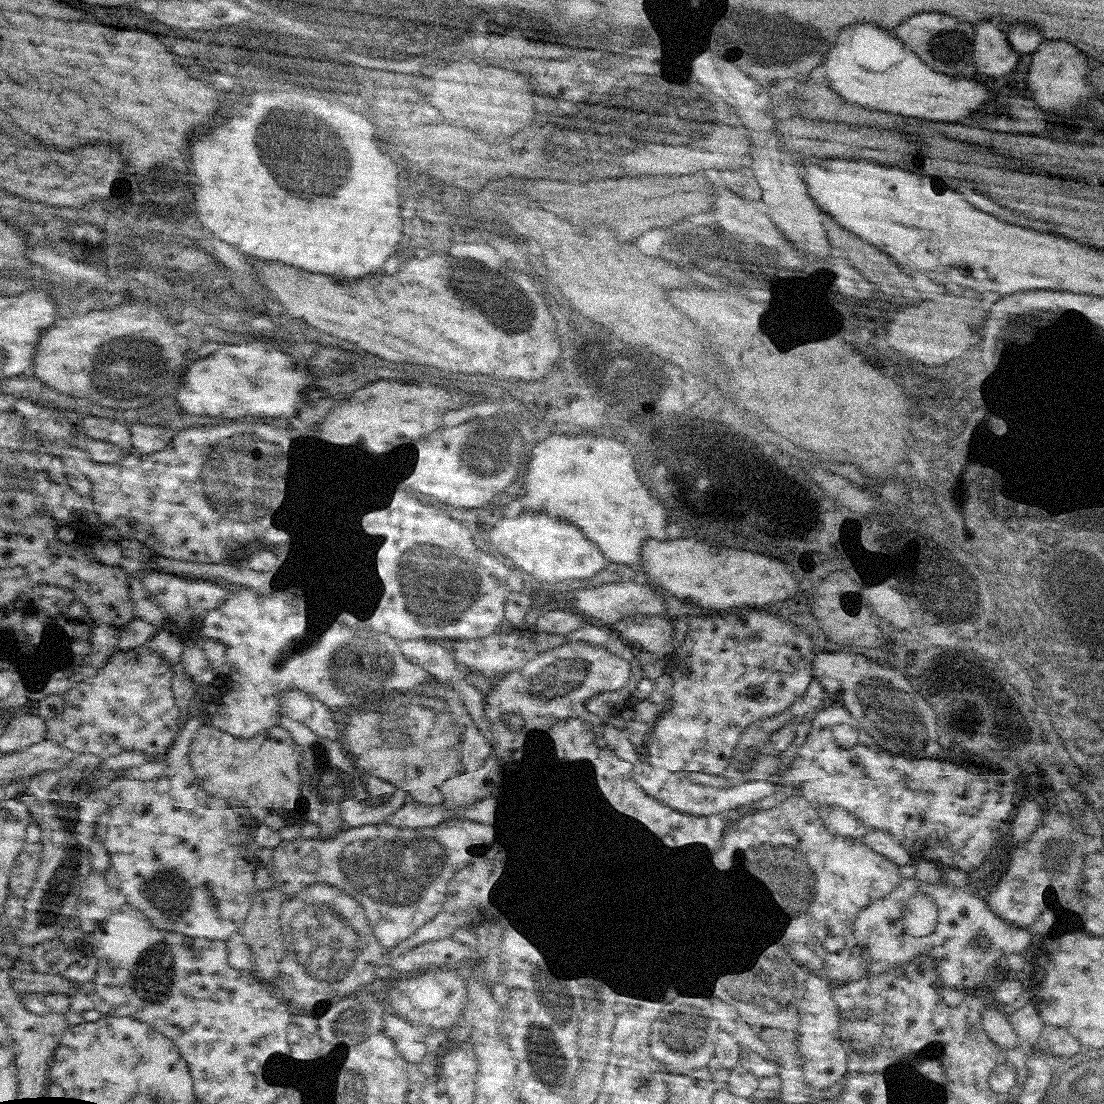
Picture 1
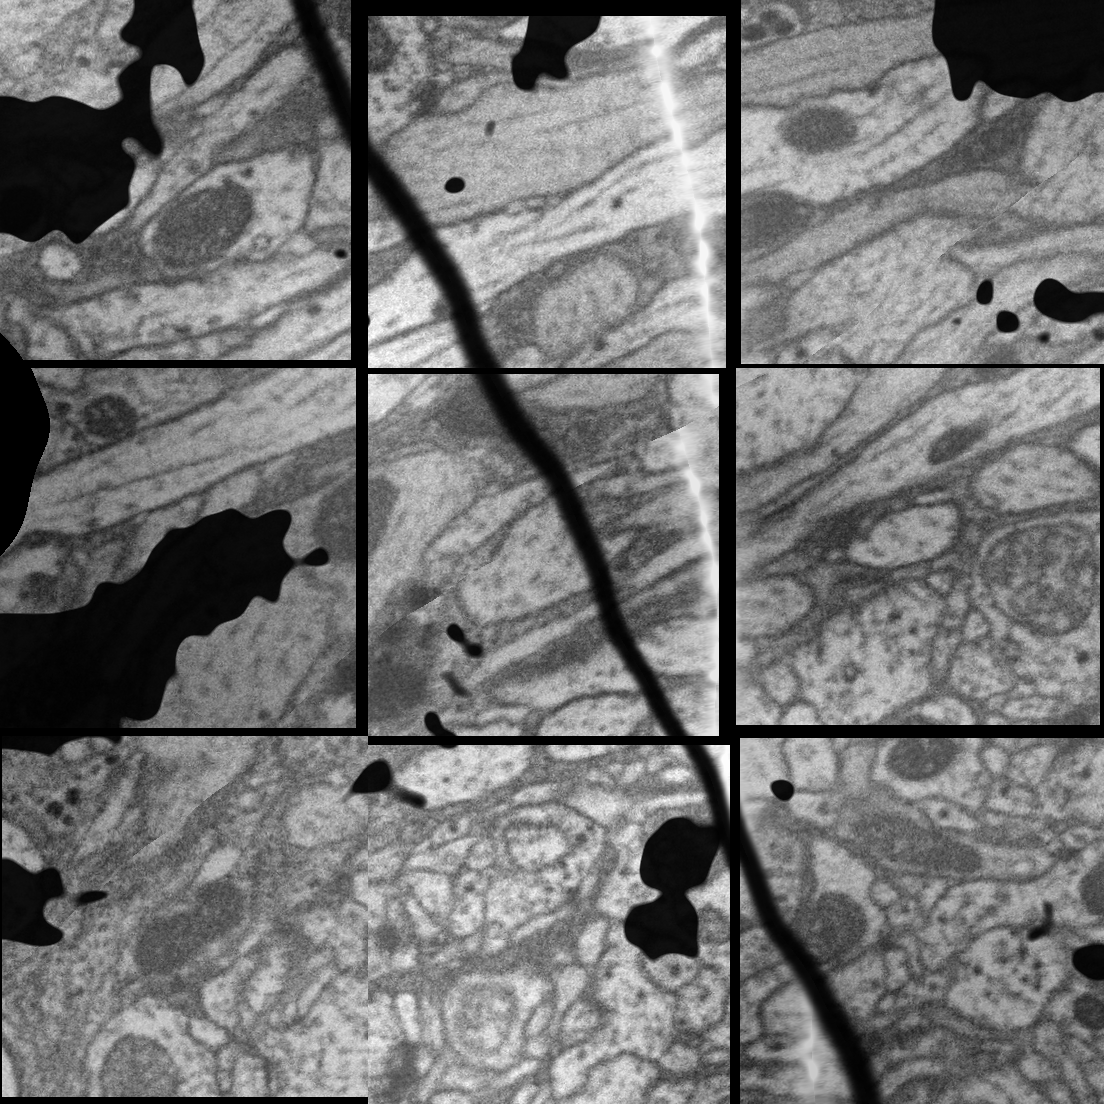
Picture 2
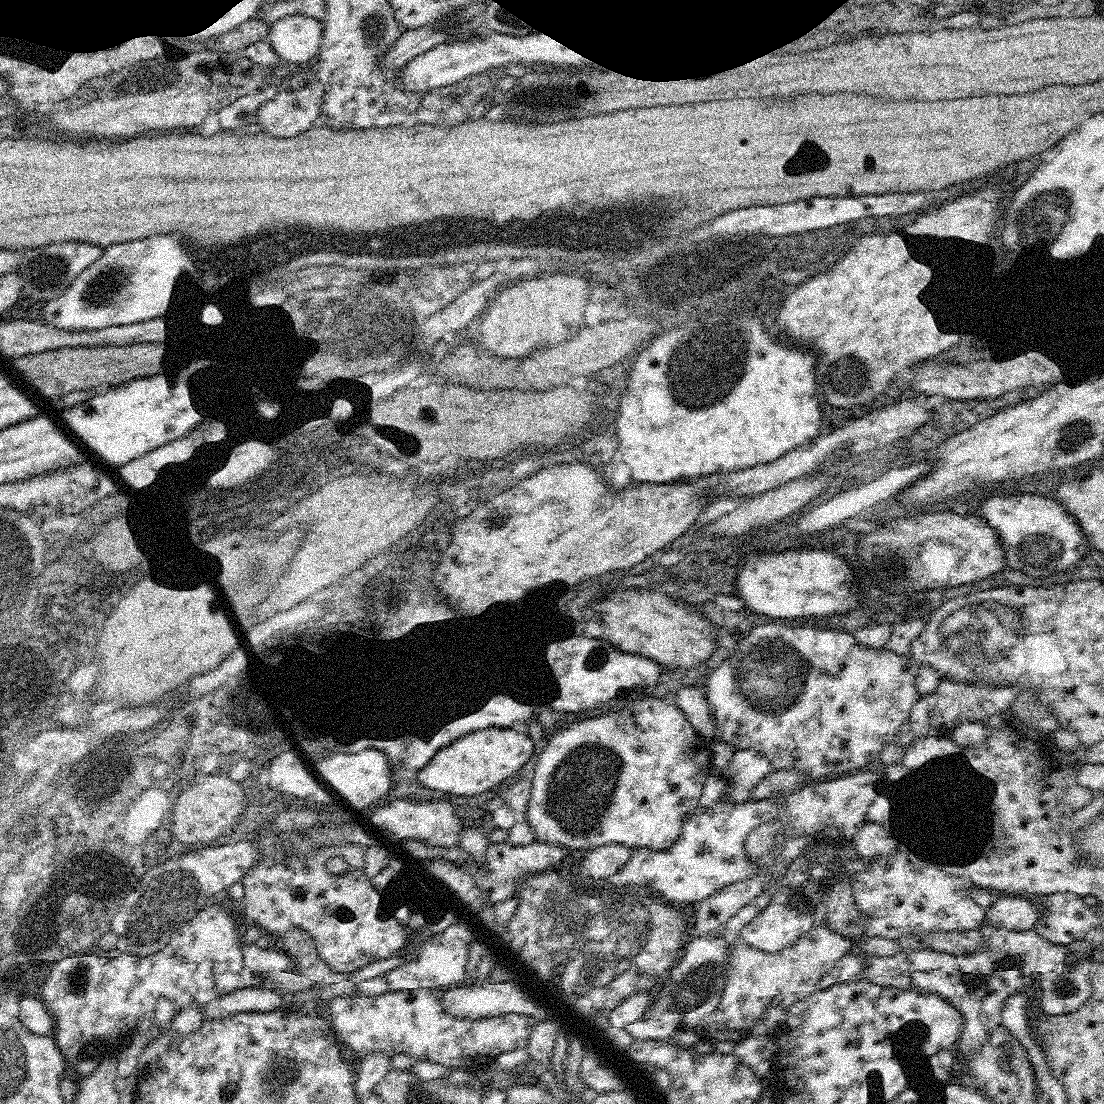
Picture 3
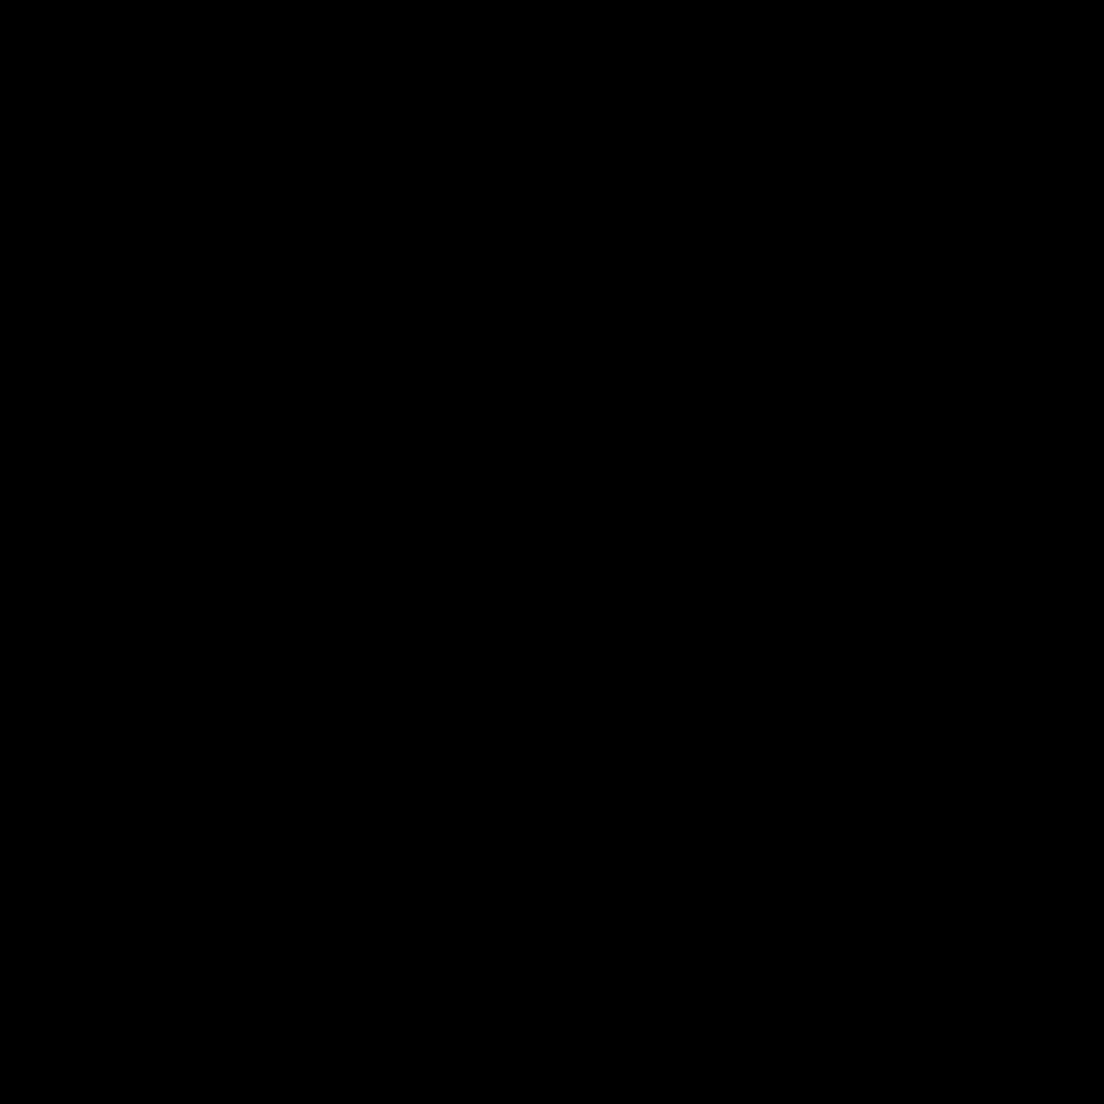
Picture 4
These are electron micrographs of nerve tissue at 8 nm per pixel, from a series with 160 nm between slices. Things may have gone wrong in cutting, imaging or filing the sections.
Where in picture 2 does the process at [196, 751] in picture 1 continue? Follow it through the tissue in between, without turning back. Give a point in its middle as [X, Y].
[856, 987]

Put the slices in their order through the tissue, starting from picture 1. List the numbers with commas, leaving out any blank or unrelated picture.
1, 3, 2

